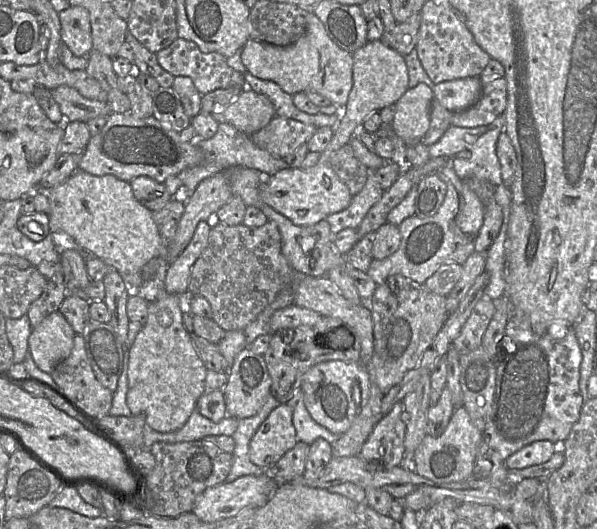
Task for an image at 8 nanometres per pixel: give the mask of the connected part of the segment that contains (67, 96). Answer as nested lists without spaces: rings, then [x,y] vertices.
[[[66,85],[51,90],[51,94],[58,103],[66,121],[86,123],[92,118],[98,116],[108,117],[112,113],[106,102],[85,98],[77,90]]]

